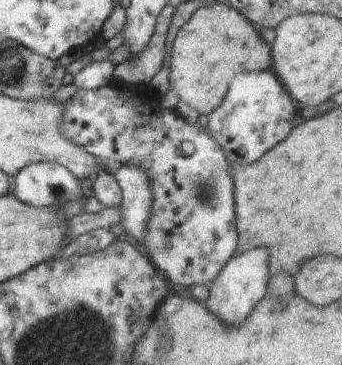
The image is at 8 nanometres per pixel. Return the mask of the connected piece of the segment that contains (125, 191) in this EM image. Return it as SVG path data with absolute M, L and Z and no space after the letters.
M125 165L112 175L122 192L122 202L119 206L121 224L129 235L142 242L147 220L151 216L151 202L153 202L149 176L139 166Z

